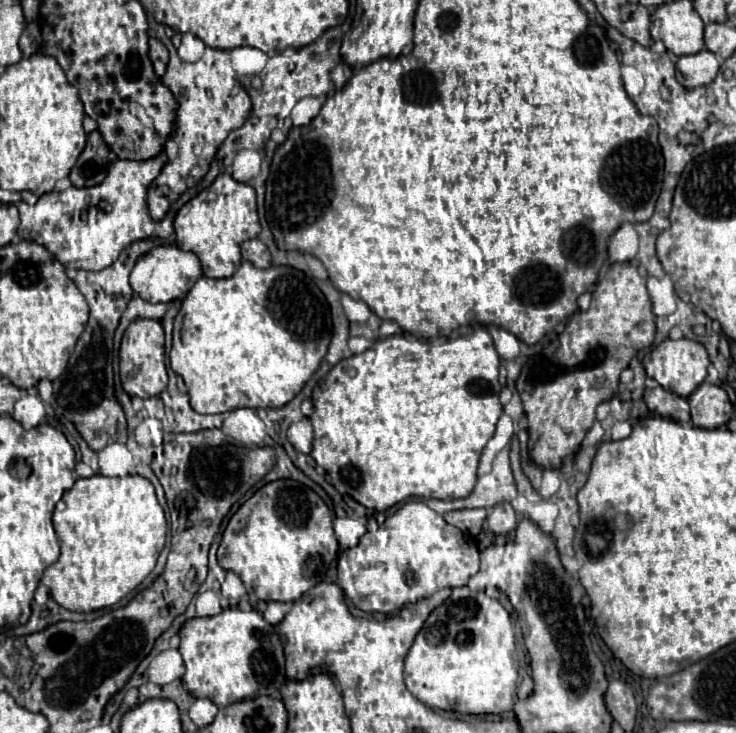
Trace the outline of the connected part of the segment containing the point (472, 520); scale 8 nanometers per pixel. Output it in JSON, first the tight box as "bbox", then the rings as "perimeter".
{"bbox":[444,508,488,536],"perimeter":[[[474,508],[474,510],[458,510],[458,512],[448,512],[444,514],[446,522],[460,528],[462,532],[470,534],[470,536],[478,536],[482,526],[484,526],[484,520],[486,520],[488,512],[484,508]]]}

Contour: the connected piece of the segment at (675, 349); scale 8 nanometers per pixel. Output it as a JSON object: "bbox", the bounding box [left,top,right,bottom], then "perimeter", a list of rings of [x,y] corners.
{"bbox":[642,338,710,398],"perimeter":[[[666,338],[644,357],[642,364],[647,376],[654,378],[662,388],[674,392],[682,398],[688,398],[706,380],[710,358],[708,358],[706,348],[696,340],[688,340],[688,338],[670,340],[670,338]]]}

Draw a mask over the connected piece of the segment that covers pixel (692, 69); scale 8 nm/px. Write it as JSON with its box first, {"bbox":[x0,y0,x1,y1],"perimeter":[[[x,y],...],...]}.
{"bbox":[676,50,720,88],"perimeter":[[[700,50],[698,54],[682,56],[676,68],[682,74],[682,84],[686,88],[696,88],[696,86],[706,86],[716,78],[720,62],[710,50]]]}

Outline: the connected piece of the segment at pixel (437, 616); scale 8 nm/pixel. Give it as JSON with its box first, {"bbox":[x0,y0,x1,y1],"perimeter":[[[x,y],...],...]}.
{"bbox":[404,586,521,714],"perimeter":[[[468,586],[454,588],[450,598],[428,616],[404,664],[408,690],[430,708],[460,714],[502,714],[510,712],[517,699],[516,682],[520,682],[521,677],[518,674],[515,627],[510,614],[498,600],[486,596],[484,592],[472,592]]]}

